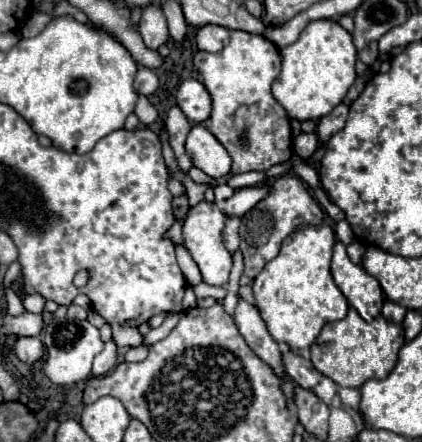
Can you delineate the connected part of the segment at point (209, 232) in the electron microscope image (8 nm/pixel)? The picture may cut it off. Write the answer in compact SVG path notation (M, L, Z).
M200 202L198 206L190 208L188 218L186 218L184 226L182 226L184 246L188 248L190 256L198 264L198 268L202 272L202 280L206 284L210 284L210 286L228 286L228 276L230 276L230 268L232 268L232 256L222 244L224 220L226 220L226 216L218 210L216 204Z

